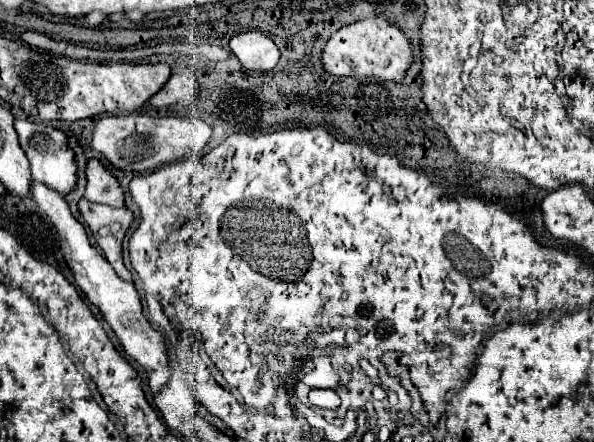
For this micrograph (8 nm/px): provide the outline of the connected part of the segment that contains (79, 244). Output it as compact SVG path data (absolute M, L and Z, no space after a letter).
M32 180L32 186L30 186L30 198L36 202L36 206L50 218L50 222L54 224L54 230L58 234L58 244L60 244L60 250L62 250L62 256L68 264L68 268L72 270L74 274L74 280L76 284L80 286L80 290L84 292L84 296L94 304L98 306L98 310L102 312L104 320L112 326L114 334L118 336L120 344L124 346L126 354L146 372L148 376L148 384L150 384L150 390L156 394L160 392L162 386L168 384L168 378L170 378L170 366L168 366L168 358L166 358L166 350L164 350L164 340L162 340L162 334L156 332L150 322L146 320L144 312L142 312L142 304L140 304L140 296L134 288L132 282L124 282L122 278L118 278L110 264L104 260L102 254L96 252L96 248L90 244L88 240L88 234L84 230L84 226L72 216L66 200L62 194L58 194L56 190L48 188L46 184L42 182L36 182Z

